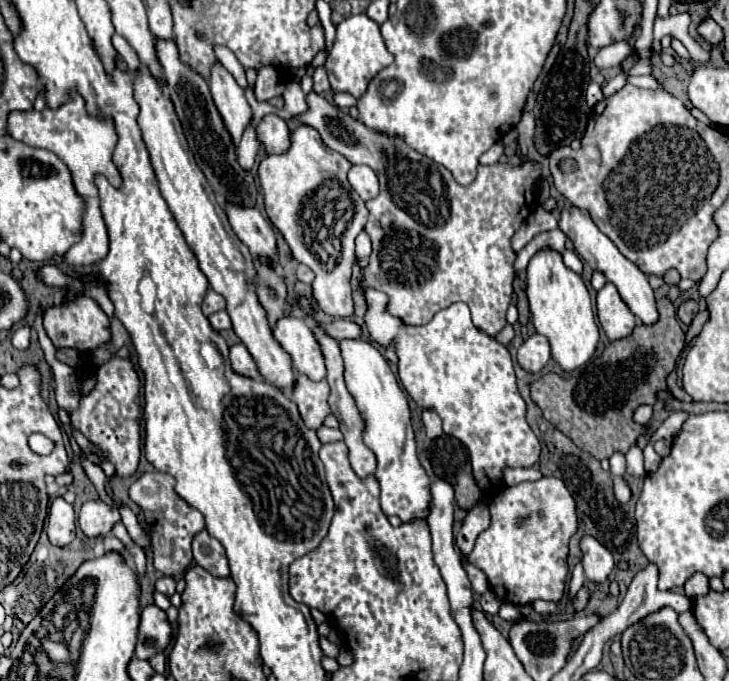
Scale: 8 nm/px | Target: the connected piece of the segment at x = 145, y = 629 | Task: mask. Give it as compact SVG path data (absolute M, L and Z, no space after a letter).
M146 606L140 614L140 632L136 644L136 656L142 660L152 658L158 652L164 652L170 644L170 622L166 612L158 606Z

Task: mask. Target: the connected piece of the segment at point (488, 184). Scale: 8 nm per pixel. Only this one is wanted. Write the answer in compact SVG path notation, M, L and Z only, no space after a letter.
M316 92L308 94L306 102L310 110L298 118L300 122L318 130L324 144L346 156L352 164L366 164L380 174L380 194L374 198L374 202L366 202L370 210L366 228L372 236L372 256L368 268L360 272L360 290L372 284L372 288L386 292L390 298L388 310L412 326L428 324L438 310L444 310L454 302L464 302L474 316L474 326L488 336L496 336L506 326L506 308L512 300L512 266L516 254L510 240L520 228L522 220L534 210L534 184L540 178L540 166L532 160L524 162L522 166L512 166L508 162L498 162L492 166L480 164L476 180L468 186L460 186L452 180L452 174L444 166L420 156L418 152L412 152L412 148L408 148L408 144L404 144L400 138L368 132L360 120L354 120L350 114L342 112Z

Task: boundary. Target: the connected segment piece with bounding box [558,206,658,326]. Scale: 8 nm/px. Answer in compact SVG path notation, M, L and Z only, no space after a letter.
M564 206L560 210L560 218L558 218L558 228L572 240L574 250L578 256L582 256L582 260L588 262L588 266L596 272L602 272L606 276L608 282L612 282L618 292L620 298L626 302L626 306L630 308L630 312L642 322L642 324L656 324L658 322L658 310L656 310L656 298L654 298L654 290L648 284L648 276L644 272L640 272L640 268L636 268L636 264L632 264L628 258L624 258L620 254L620 250L614 246L614 242L602 234L596 224L592 222L592 218L582 212L576 206Z

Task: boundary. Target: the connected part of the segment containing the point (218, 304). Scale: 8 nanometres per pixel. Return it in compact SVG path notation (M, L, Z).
M208 290L206 296L204 296L204 302L202 302L202 312L206 316L210 316L210 314L214 314L218 310L224 310L224 308L226 308L226 300L218 292Z

